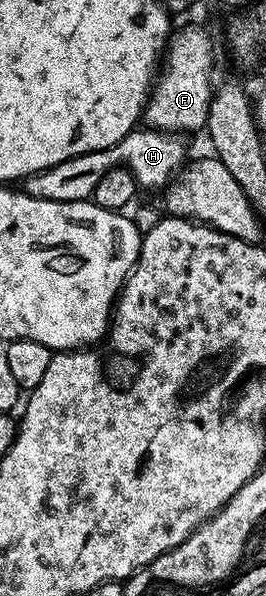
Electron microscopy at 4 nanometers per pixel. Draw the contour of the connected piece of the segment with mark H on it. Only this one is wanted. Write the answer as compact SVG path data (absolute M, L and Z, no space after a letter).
M144 126L131 131L115 146L95 150L87 154L79 154L75 158L67 158L67 162L59 162L42 172L26 176L23 191L31 198L50 200L51 202L79 202L92 197L99 178L107 174L107 170L123 167L135 178L138 189L164 189L170 180L176 177L186 163L185 144L180 135L171 132L155 132Z

